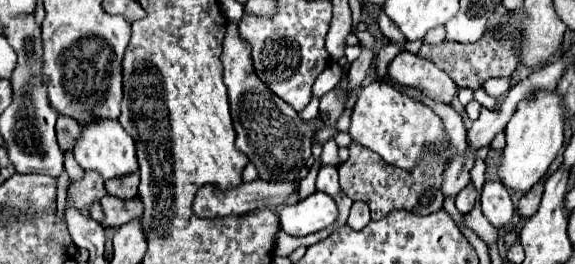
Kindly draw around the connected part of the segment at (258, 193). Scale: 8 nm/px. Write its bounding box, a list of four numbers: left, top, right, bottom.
[193,178,295,218]

